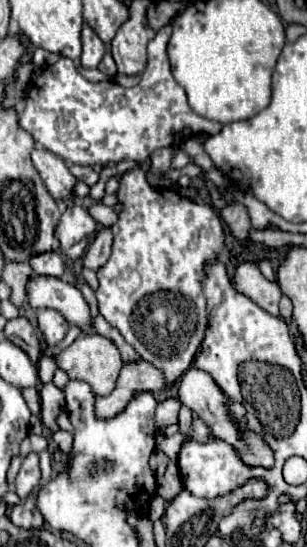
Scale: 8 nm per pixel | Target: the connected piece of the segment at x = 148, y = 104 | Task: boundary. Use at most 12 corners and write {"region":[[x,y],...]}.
{"region":[[171,25],[139,85],[61,57],[17,123],[75,165],[145,161],[223,125],[171,75]]}

